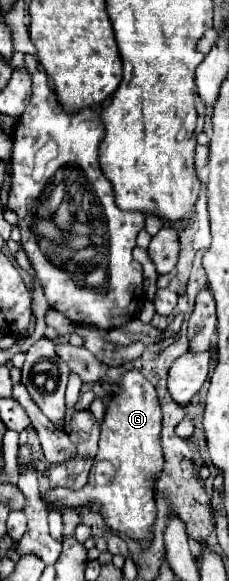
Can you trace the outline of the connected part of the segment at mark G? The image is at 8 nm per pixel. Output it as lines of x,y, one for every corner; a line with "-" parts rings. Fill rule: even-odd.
127,371
123,375
121,393
109,401
105,419
101,423
99,449
87,485
79,491
67,491
65,487
51,489
47,493
51,507
89,507
97,503
99,513
109,529
139,543
151,543
151,529
157,519
155,481
163,471
163,451
159,441
161,419
163,415
155,387
139,371

